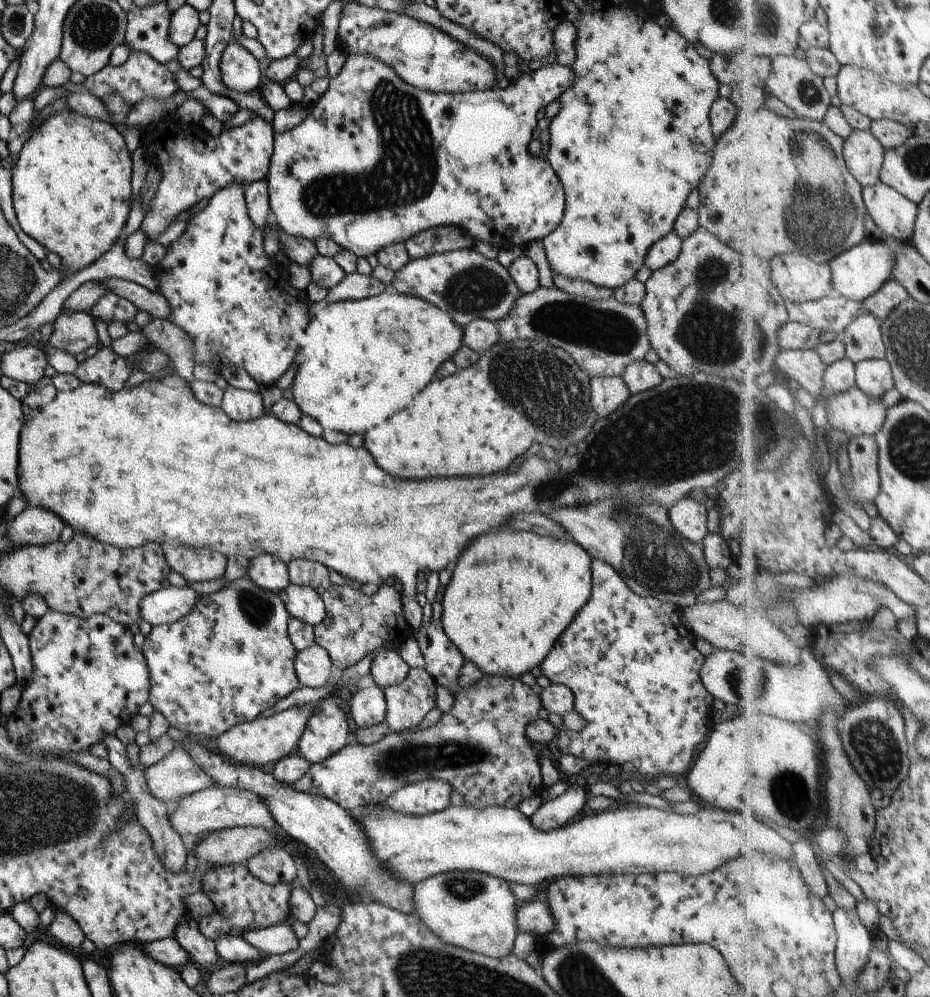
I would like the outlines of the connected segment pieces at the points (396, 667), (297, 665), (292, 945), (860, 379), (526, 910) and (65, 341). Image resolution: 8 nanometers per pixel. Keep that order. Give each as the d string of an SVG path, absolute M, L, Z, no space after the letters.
M378 649L370 664L370 674L373 677L373 682L381 690L384 687L403 682L409 670L410 668L403 662L399 654L394 652L394 649Z
M313 644L297 652L292 666L300 687L318 688L327 684L332 664L327 652Z
M287 921L266 928L251 928L241 932L241 937L264 957L281 955L298 948L298 939Z
M868 359L856 364L856 385L871 399L879 400L890 390L896 389L894 371L886 359Z
M539 900L520 902L515 914L518 932L533 932L536 936L544 936L553 930L553 918L546 902Z
M60 312L47 339L56 350L75 356L99 346L94 320L85 312Z

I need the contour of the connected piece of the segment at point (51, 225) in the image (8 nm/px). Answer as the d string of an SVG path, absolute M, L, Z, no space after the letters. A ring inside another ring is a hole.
M67 108L41 120L22 145L10 171L11 198L18 228L61 259L63 278L95 262L119 238L131 200L131 160L123 136L109 122L87 118Z

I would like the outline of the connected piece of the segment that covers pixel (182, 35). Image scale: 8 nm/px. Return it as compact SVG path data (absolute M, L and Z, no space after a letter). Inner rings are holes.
M186 3L169 16L167 34L173 46L177 48L187 45L194 39L195 30L199 26L198 12Z

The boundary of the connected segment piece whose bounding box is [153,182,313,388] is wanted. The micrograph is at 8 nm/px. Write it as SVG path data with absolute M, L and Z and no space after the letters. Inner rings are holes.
M233 182L231 186L223 186L221 190L217 190L207 202L207 206L188 220L183 234L168 245L165 256L154 265L153 270L155 282L159 282L157 293L163 296L170 308L170 314L166 318L167 322L175 324L177 328L181 328L191 338L191 344L193 344L193 366L201 364L216 370L225 367L227 364L241 366L260 388L266 388L274 385L277 378L283 376L283 373L291 363L297 361L297 354L301 354L299 352L299 340L303 337L303 330L307 330L309 318L313 317L312 315L307 315L307 308L311 303L307 300L304 292L295 290L287 280L283 282L281 274L275 272L272 268L275 265L274 260L267 258L265 252L263 252L263 230L255 227L248 218L243 198L243 188L244 186L241 186L241 184Z

